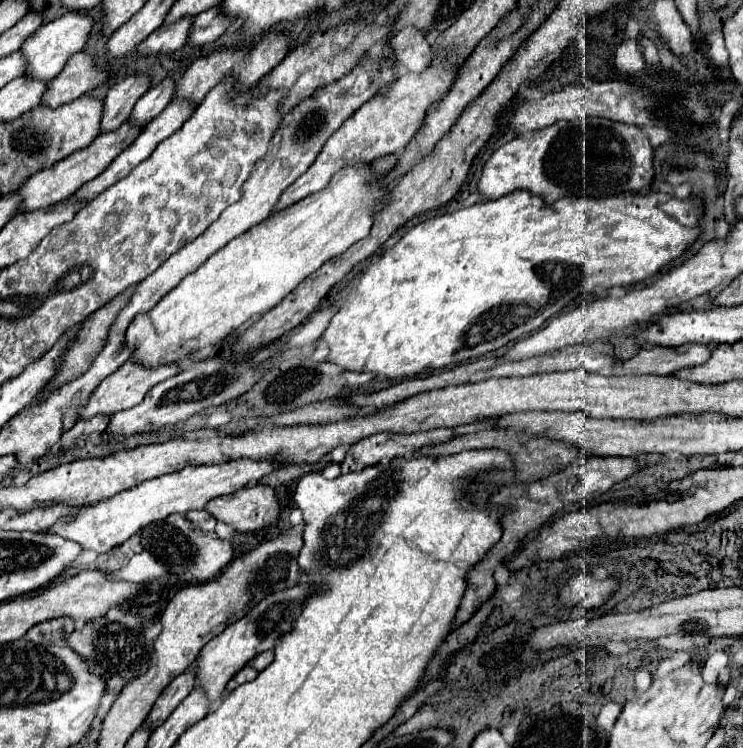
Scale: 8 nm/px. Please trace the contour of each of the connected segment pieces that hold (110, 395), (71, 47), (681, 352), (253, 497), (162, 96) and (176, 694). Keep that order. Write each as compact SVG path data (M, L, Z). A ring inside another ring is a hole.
M126 362L124 366L120 366L114 374L110 374L108 378L104 378L100 382L100 386L92 392L92 396L88 398L86 404L82 404L78 408L78 414L80 418L88 420L92 416L98 416L98 414L104 414L104 416L112 416L116 412L122 412L122 410L128 410L136 404L140 404L144 400L144 394L148 390L152 390L152 386L156 386L158 382L170 378L172 374L178 372L178 366L162 366L162 368L156 368L156 370L144 370L142 366L136 366L134 362Z
M64 14L58 20L52 20L48 24L42 24L20 48L20 54L26 60L26 76L48 82L52 80L62 68L64 62L82 50L82 46L86 44L86 38L90 34L92 28L92 18L84 16L84 14Z
M682 344L676 348L654 346L642 348L634 358L624 362L624 374L674 374L682 368L700 366L712 356L716 344Z
M254 484L234 494L208 502L206 510L218 522L234 526L238 532L256 532L268 528L280 518L280 502L272 486Z
M166 78L158 86L150 88L136 102L136 106L132 108L130 118L128 118L128 124L138 126L138 128L144 128L150 120L154 120L170 104L170 98L172 98L172 82L174 82L172 78Z
M186 670L186 672L180 674L180 676L176 676L176 678L170 682L170 686L158 696L158 700L156 700L156 704L152 706L152 710L150 710L148 718L144 720L144 724L154 730L154 728L158 728L162 722L166 722L166 718L174 712L174 708L190 694L192 686L194 686L194 678L192 678L192 672L190 672L190 670Z

